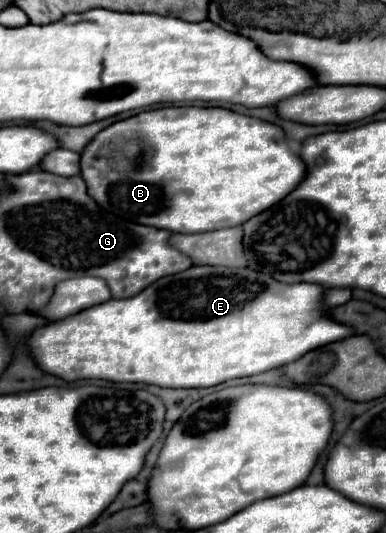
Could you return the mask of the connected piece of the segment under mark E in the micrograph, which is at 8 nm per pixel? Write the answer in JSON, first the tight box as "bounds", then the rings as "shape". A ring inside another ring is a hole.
{"bounds":[28,266,354,388],"shape":[[[192,266],[180,274],[172,274],[172,276],[164,276],[158,282],[154,282],[152,286],[148,286],[146,290],[142,290],[140,294],[126,298],[126,300],[108,300],[96,308],[78,312],[70,318],[52,322],[44,328],[34,330],[34,334],[28,338],[32,356],[36,360],[36,364],[54,374],[60,376],[68,382],[72,380],[82,380],[82,378],[100,378],[100,380],[112,380],[112,382],[144,382],[144,384],[156,384],[162,388],[208,388],[208,386],[216,386],[222,384],[226,380],[232,378],[242,378],[242,376],[254,376],[272,368],[280,368],[286,366],[286,362],[296,362],[296,358],[300,358],[300,354],[306,354],[308,350],[316,350],[316,346],[324,346],[324,342],[336,342],[340,338],[348,338],[354,334],[354,330],[342,322],[336,322],[330,314],[330,310],[324,306],[324,292],[326,288],[320,284],[308,284],[308,282],[296,282],[296,284],[286,284],[280,282],[276,278],[268,278],[268,274],[260,274],[260,270],[252,270],[252,268],[234,268],[234,270],[226,270],[220,266]]]}

